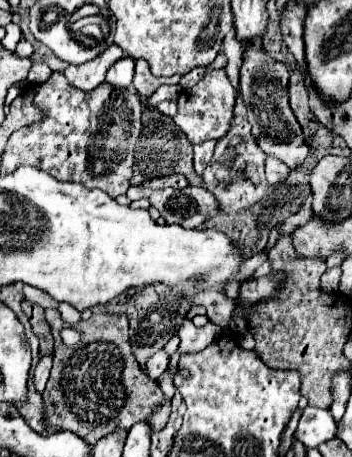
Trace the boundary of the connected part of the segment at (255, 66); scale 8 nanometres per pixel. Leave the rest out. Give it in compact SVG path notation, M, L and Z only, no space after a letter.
M253 44L247 46L245 50L247 52L241 66L241 96L249 112L253 136L265 154L279 158L289 168L295 168L307 158L309 146L303 142L301 126L293 110L289 108L289 96L287 96L289 68L281 62L275 62L269 54L265 54L261 48L255 48Z

